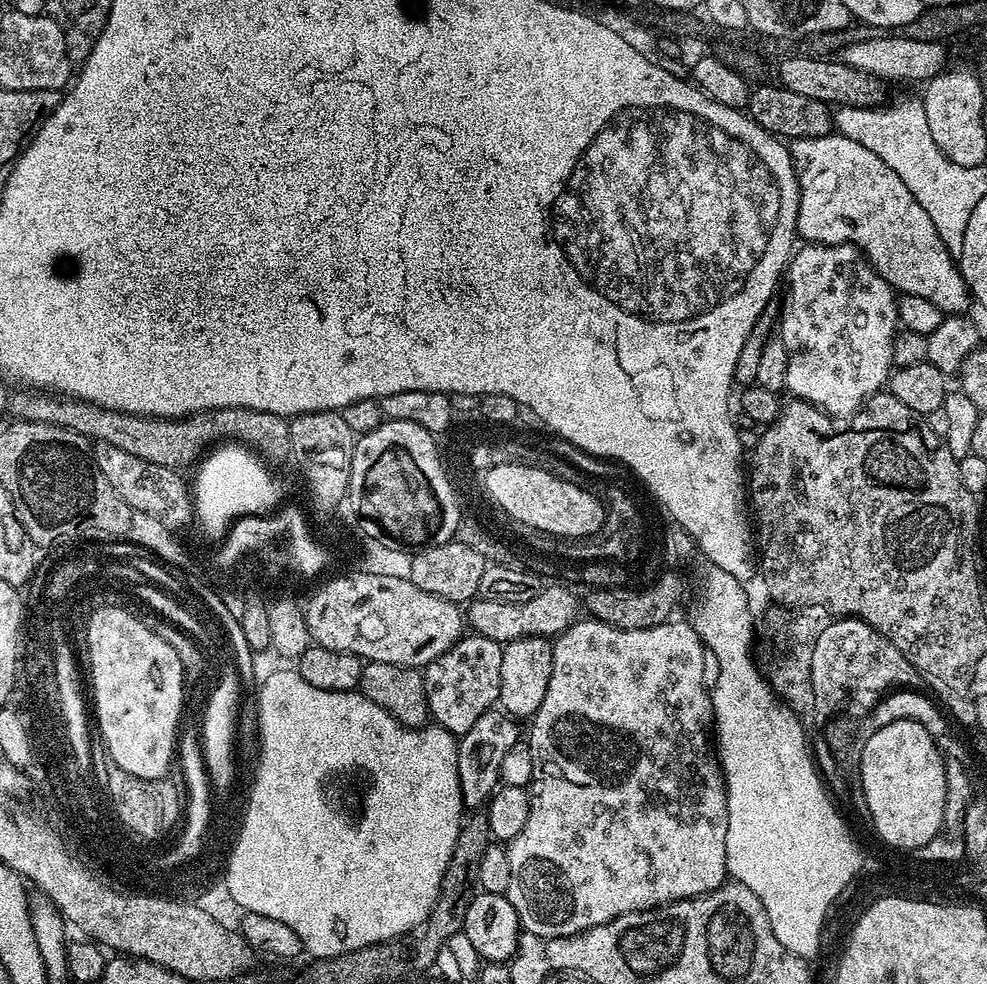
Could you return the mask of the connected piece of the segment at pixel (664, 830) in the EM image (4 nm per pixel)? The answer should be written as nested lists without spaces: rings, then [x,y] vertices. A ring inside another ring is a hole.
[[[595,618],[577,619],[567,630],[560,633],[551,641],[552,645],[552,669],[550,670],[550,686],[546,686],[546,698],[542,698],[542,706],[538,706],[536,715],[531,717],[532,729],[528,732],[526,743],[534,770],[532,771],[532,783],[528,797],[530,798],[530,818],[526,818],[526,827],[518,838],[514,838],[507,845],[508,857],[510,858],[510,886],[507,890],[507,898],[514,906],[514,910],[520,919],[520,926],[524,932],[533,932],[542,938],[566,938],[579,932],[590,930],[594,926],[602,926],[614,918],[618,918],[627,912],[641,912],[647,908],[659,908],[661,904],[672,904],[676,900],[685,900],[691,896],[701,896],[707,892],[713,892],[716,888],[721,888],[729,879],[728,867],[726,866],[726,826],[728,825],[728,793],[724,790],[724,773],[718,763],[717,757],[708,749],[708,736],[710,740],[710,725],[713,723],[712,697],[709,689],[702,686],[702,654],[706,651],[704,643],[700,641],[700,636],[687,619],[669,619],[658,626],[650,626],[642,630],[626,630],[625,628],[615,628],[609,624],[604,624]]]

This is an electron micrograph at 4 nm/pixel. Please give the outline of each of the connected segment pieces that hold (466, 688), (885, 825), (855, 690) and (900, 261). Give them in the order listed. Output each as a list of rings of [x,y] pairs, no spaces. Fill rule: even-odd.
[[[465,634],[448,650],[438,654],[434,662],[422,669],[426,686],[426,702],[431,719],[439,727],[459,738],[469,735],[472,728],[500,698],[502,682],[502,654],[504,649],[497,640],[485,636]]]
[[[895,720],[880,725],[879,730],[870,734],[870,742],[862,752],[861,774],[868,804],[872,804],[874,823],[880,824],[882,838],[892,840],[898,846],[923,846],[928,836],[936,832],[936,824],[942,824],[941,808],[946,806],[945,757],[936,744],[935,738],[918,722]]]
[[[856,616],[834,618],[830,626],[816,636],[810,649],[814,706],[824,722],[833,719],[836,711],[855,696],[876,698],[889,690],[916,690],[922,684],[921,674],[910,658],[906,658],[902,650],[890,642],[890,638],[878,634],[878,630]]]
[[[839,134],[791,141],[790,151],[800,187],[796,230],[801,241],[809,244],[852,244],[865,260],[897,293],[926,298],[942,314],[964,314],[970,305],[970,293],[957,261],[946,250],[930,214],[918,206],[918,198],[902,183],[902,178],[873,154],[862,142]]]

